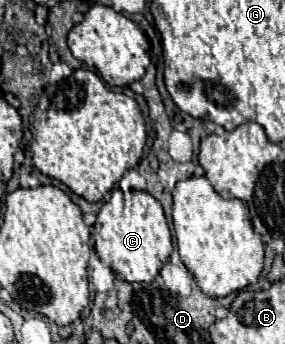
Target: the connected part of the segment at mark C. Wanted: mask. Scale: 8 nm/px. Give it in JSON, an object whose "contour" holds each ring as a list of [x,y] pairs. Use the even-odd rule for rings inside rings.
{"contour":[[[120,181],[118,186],[112,188],[110,200],[98,212],[94,250],[98,258],[114,270],[116,278],[126,282],[152,282],[172,252],[172,236],[162,204],[148,192],[134,192],[134,202],[126,202],[122,191],[128,190],[120,188]]]}

